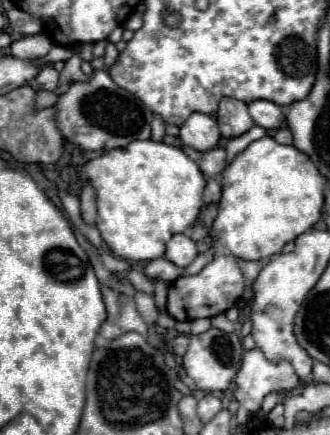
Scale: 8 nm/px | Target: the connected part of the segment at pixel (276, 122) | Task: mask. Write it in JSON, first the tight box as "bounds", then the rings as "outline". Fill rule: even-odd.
{"bounds":[248,99,284,131],"outline":[[[264,99],[252,101],[248,105],[248,111],[250,111],[250,117],[254,119],[254,123],[268,131],[274,131],[284,125],[284,115],[282,115],[280,105],[272,103],[272,101],[264,101]]]}

